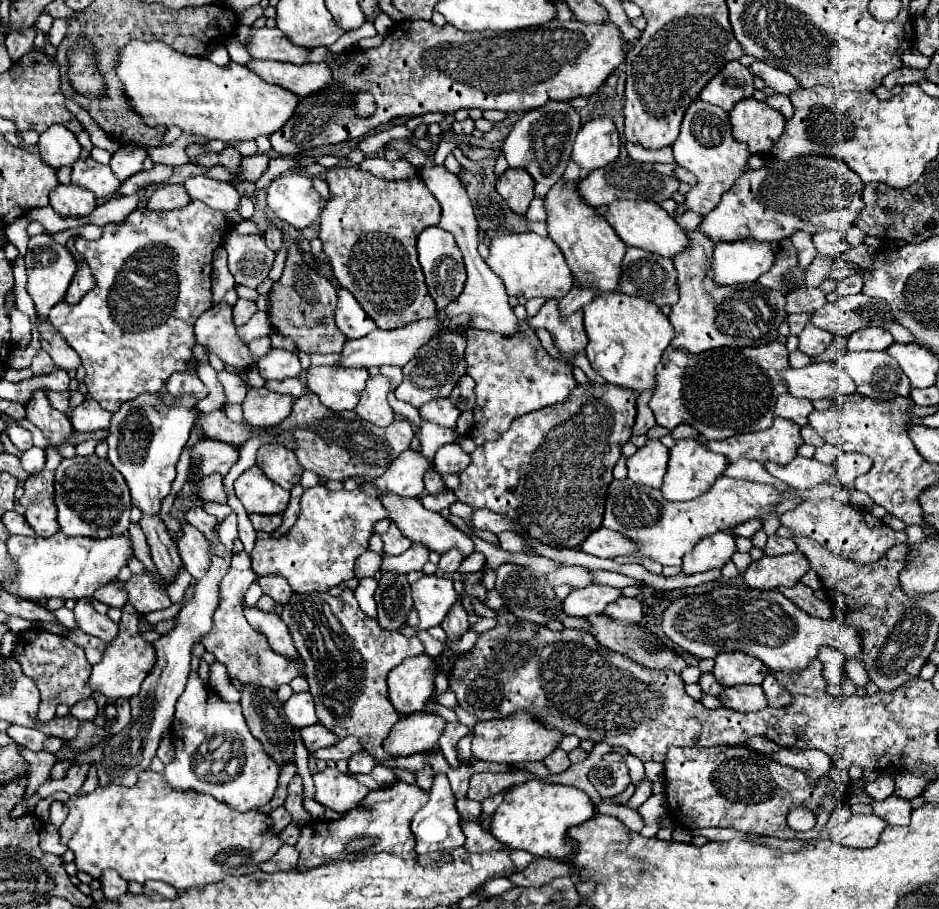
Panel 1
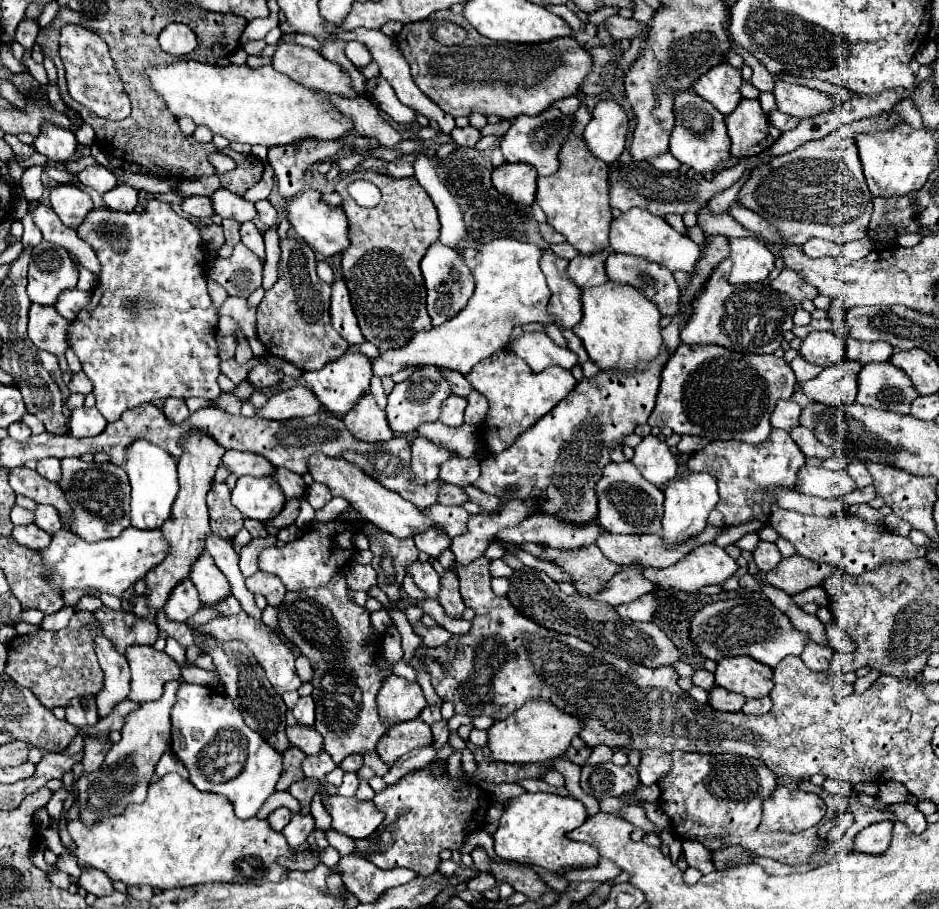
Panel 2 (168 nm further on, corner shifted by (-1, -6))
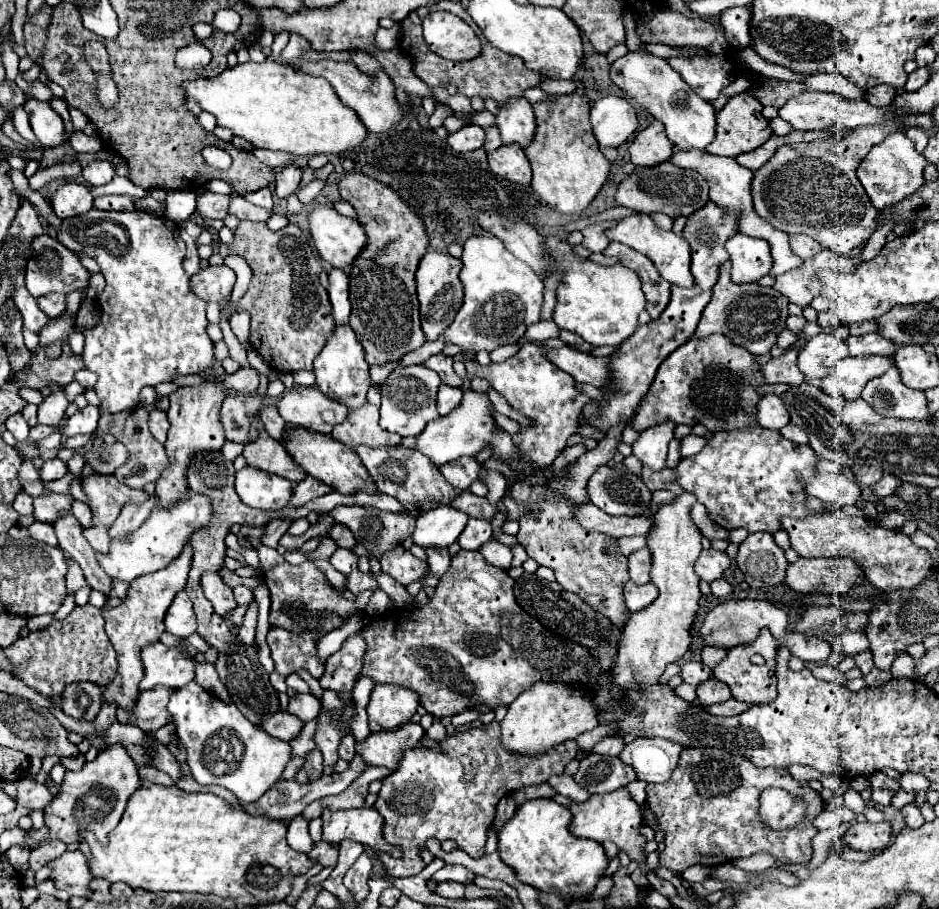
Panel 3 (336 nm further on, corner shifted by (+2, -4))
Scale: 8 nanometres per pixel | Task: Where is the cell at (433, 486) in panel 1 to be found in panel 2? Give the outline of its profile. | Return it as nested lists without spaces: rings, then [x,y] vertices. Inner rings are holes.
[[[449,483],[441,485],[441,497],[439,497],[441,505],[463,505],[467,501],[469,501],[469,497],[467,497],[463,487],[449,485]]]

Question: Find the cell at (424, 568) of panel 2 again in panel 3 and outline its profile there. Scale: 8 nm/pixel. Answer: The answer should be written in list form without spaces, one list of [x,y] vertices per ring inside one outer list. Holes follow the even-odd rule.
[[[402,545],[384,553],[380,559],[382,571],[390,577],[394,577],[402,585],[410,585],[414,581],[420,581],[426,575],[428,563],[416,559],[410,551],[406,551]]]

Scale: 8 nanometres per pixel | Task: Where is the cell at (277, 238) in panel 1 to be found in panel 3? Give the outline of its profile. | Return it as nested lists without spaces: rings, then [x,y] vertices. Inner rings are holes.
[[[260,189],[260,191],[254,191],[254,193],[246,193],[244,199],[248,199],[250,203],[254,203],[258,207],[272,209],[272,193],[268,189]]]

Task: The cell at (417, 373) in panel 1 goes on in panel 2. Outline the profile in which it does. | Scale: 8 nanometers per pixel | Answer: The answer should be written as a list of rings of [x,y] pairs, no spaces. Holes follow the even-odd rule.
[[[433,365],[429,367],[423,367],[419,371],[415,371],[405,383],[397,383],[393,387],[393,391],[389,393],[389,403],[385,407],[385,413],[387,413],[387,423],[389,423],[389,429],[393,433],[399,433],[399,435],[407,435],[407,433],[413,433],[417,431],[417,427],[421,423],[431,423],[431,421],[437,421],[439,415],[441,415],[441,403],[451,395],[451,389],[449,389],[449,383],[443,379],[441,371]]]

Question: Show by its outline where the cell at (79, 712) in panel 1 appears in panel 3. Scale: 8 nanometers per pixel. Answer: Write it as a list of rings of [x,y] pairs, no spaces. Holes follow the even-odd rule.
[[[72,683],[62,693],[62,711],[76,721],[92,721],[102,707],[102,689],[94,683]]]

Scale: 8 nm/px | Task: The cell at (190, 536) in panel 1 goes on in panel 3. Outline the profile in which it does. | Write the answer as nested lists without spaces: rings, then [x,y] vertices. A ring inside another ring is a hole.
[[[214,571],[214,573],[202,573],[200,585],[202,585],[202,591],[204,591],[206,599],[212,603],[214,611],[220,617],[224,617],[230,609],[236,607],[232,589],[224,583],[224,579],[222,579],[222,575],[218,571]]]

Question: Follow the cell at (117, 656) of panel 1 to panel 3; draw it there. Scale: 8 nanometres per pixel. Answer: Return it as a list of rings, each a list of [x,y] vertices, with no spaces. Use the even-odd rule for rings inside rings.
[[[162,643],[146,645],[142,647],[142,663],[144,663],[144,679],[140,681],[140,691],[154,689],[156,685],[178,689],[194,679],[194,661],[182,657],[182,653],[176,647],[164,647]]]

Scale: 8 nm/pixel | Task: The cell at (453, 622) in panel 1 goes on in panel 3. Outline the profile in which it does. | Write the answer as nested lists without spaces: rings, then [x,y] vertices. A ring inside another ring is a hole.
[[[428,549],[428,567],[430,575],[436,579],[442,579],[446,571],[450,569],[450,553],[448,549]]]

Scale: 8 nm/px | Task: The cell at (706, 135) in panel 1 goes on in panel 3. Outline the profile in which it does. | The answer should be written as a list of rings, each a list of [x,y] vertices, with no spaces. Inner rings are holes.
[[[640,47],[638,51],[628,51],[624,57],[616,59],[610,67],[610,79],[624,91],[624,95],[638,101],[642,107],[648,109],[648,113],[662,121],[666,127],[668,139],[684,151],[684,149],[700,149],[706,151],[706,147],[714,141],[716,135],[716,109],[702,101],[684,81],[678,77],[678,73],[670,67],[670,63],[662,57],[654,57],[646,51],[646,47]]]

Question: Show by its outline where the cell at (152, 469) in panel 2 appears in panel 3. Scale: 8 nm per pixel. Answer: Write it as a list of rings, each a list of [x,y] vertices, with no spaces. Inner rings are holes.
[[[146,491],[146,501],[144,503],[128,503],[124,505],[120,517],[114,521],[114,525],[110,527],[110,537],[122,537],[126,533],[130,533],[132,529],[138,529],[152,513],[152,509],[158,507],[158,497],[154,491]]]

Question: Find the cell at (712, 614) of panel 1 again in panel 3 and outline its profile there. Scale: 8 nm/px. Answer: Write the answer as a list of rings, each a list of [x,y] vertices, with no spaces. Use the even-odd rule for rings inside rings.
[[[732,599],[718,603],[712,611],[708,611],[702,627],[700,627],[700,637],[704,639],[706,645],[712,647],[722,647],[722,649],[732,649],[736,645],[750,645],[758,637],[760,629],[768,627],[770,633],[774,635],[778,647],[784,645],[784,611],[778,609],[776,605],[760,599]]]

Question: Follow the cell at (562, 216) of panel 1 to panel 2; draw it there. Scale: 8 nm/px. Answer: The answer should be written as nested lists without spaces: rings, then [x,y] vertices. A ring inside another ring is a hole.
[[[573,129],[567,141],[561,145],[559,169],[555,175],[537,177],[535,203],[545,211],[549,225],[567,237],[579,253],[595,253],[609,247],[609,223],[613,219],[607,193],[607,165],[589,153],[583,137],[575,135]]]

